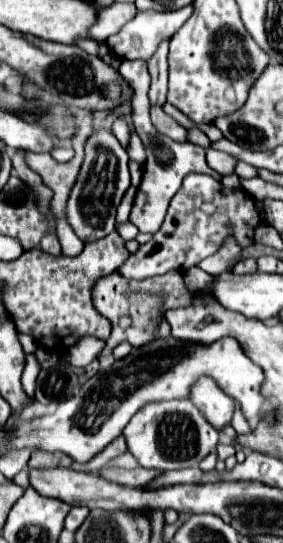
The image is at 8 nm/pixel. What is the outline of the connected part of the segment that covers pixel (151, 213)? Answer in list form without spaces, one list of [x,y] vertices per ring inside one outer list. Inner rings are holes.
[[[122,61],[118,73],[132,83],[132,103],[130,103],[130,117],[134,123],[136,133],[142,137],[144,149],[146,149],[146,163],[144,163],[144,175],[140,187],[137,190],[132,211],[130,211],[130,221],[138,227],[142,233],[156,233],[164,221],[166,209],[170,199],[176,195],[176,191],[182,185],[182,179],[188,173],[208,173],[214,179],[220,179],[216,171],[212,171],[204,159],[204,149],[190,143],[190,141],[174,141],[162,133],[156,131],[156,127],[150,121],[150,99],[148,99],[148,87],[150,87],[150,73],[146,69],[144,61]]]

